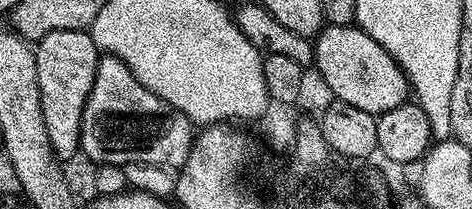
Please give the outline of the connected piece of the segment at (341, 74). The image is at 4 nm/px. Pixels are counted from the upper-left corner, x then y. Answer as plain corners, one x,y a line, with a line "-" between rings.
351,25
349,27
323,26
313,40
314,67
320,78
326,82
326,87
331,91
333,98
339,103
356,105
356,109
364,109
364,113
372,116
380,116
396,109
401,103
411,98
410,82
406,80
406,74
400,69
400,65
377,41
372,41
368,33
364,33
361,27

